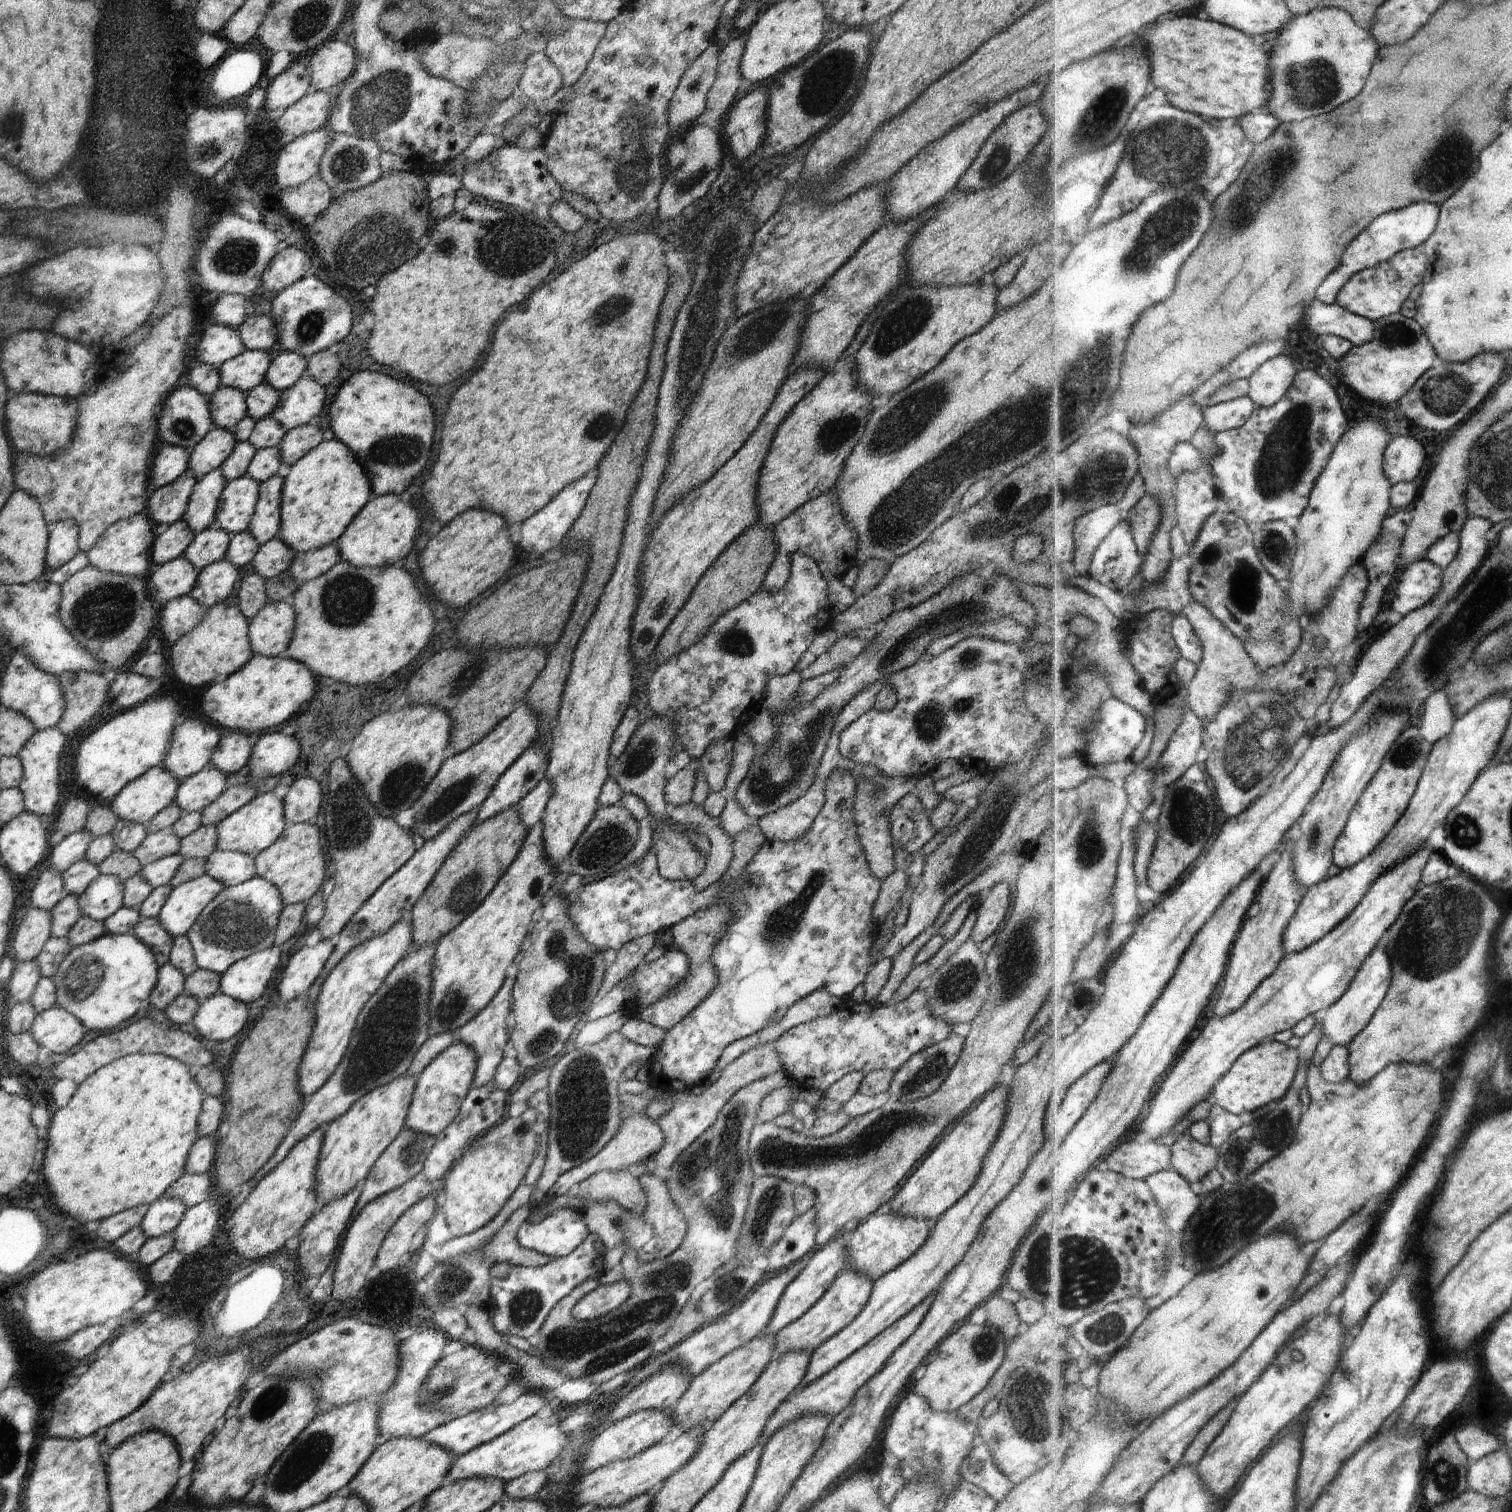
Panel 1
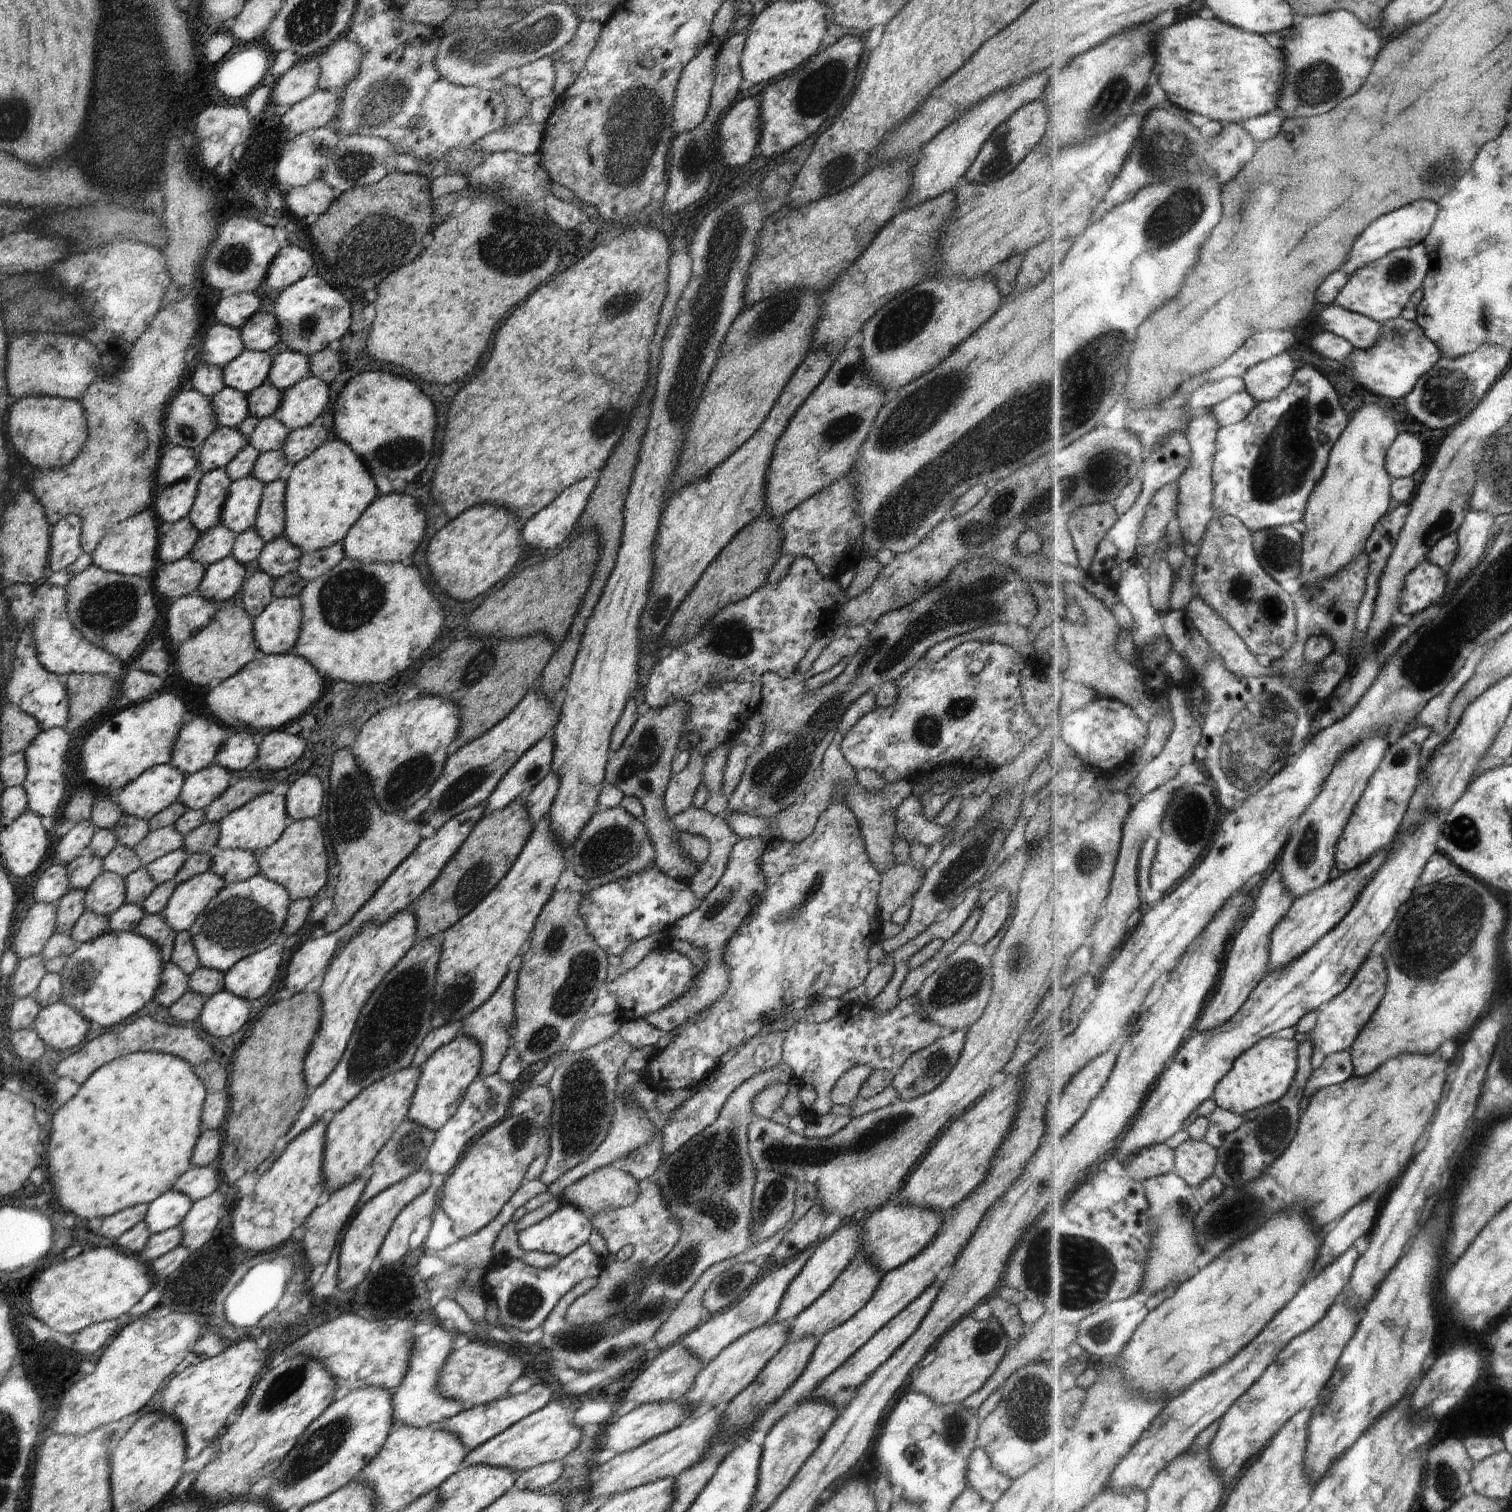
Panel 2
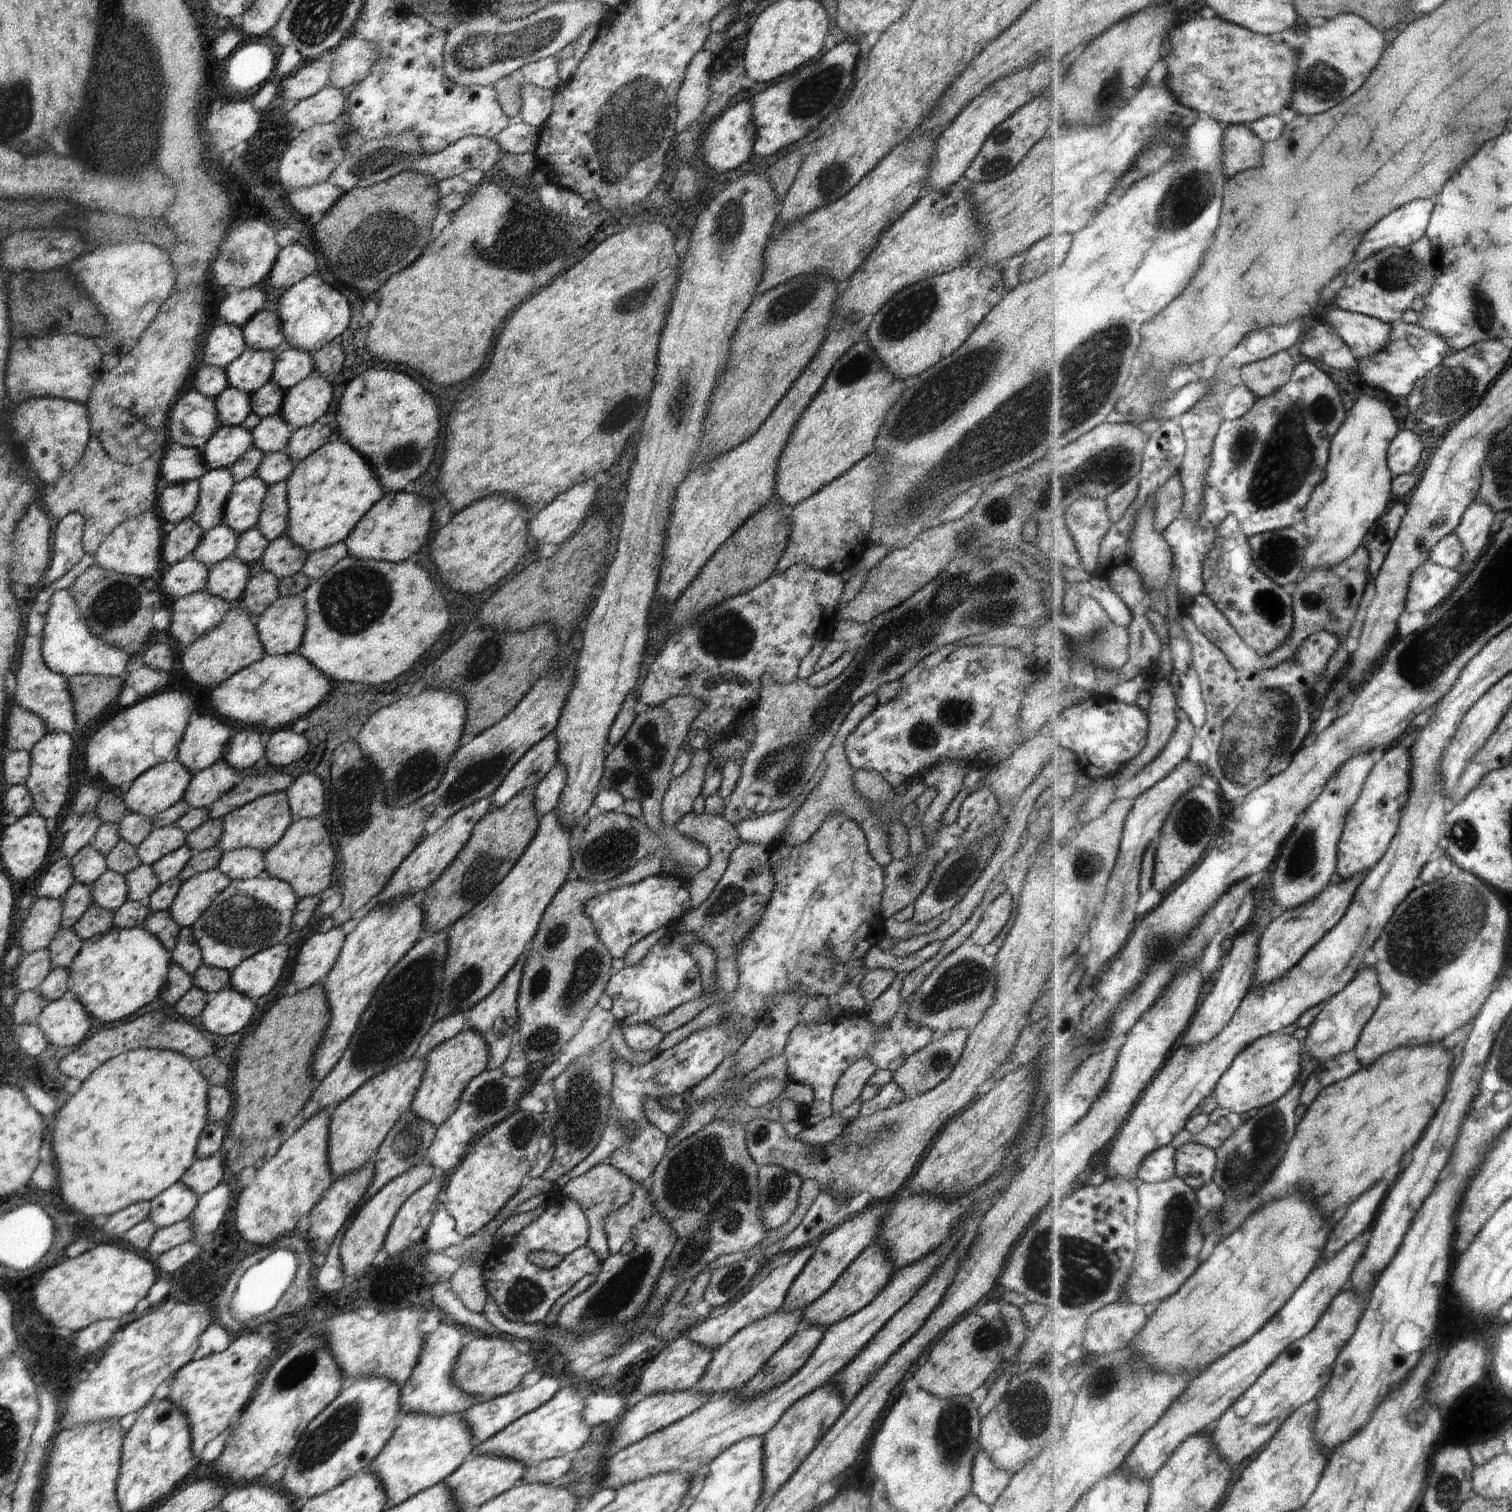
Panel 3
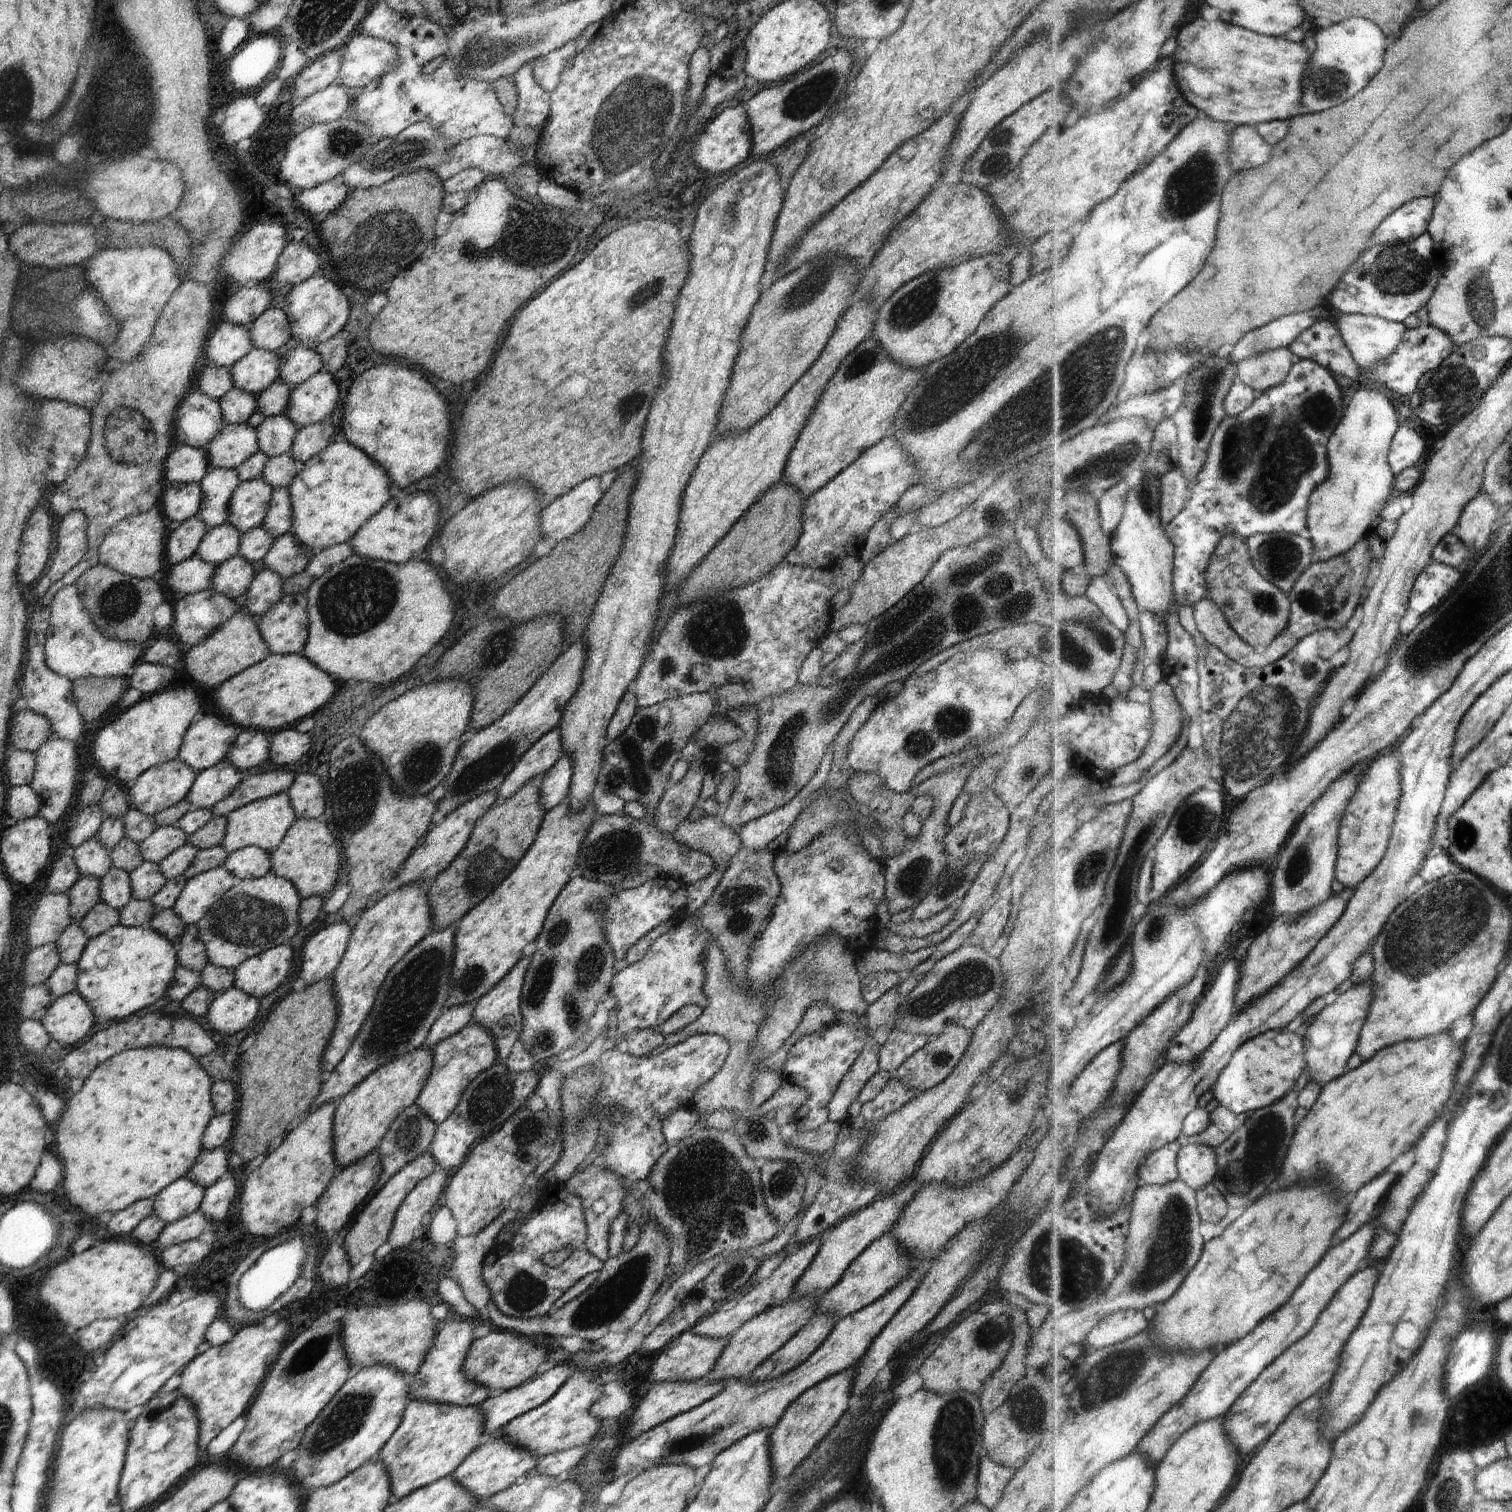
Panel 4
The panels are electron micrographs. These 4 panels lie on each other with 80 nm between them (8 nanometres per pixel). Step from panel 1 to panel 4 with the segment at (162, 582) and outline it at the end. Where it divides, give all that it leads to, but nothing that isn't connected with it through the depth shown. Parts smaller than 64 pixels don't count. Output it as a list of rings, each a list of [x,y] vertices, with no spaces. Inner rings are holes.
[[[197,554],[170,567],[164,584],[172,592],[192,594],[211,588],[216,565],[204,562]]]

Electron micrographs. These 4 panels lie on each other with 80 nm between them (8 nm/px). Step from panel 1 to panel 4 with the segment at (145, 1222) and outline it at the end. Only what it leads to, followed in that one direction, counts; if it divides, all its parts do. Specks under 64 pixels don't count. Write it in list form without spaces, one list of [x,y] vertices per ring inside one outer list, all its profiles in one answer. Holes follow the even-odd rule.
[[[186,1177],[169,1184],[152,1198],[153,1214],[167,1225],[199,1210],[205,1188]]]

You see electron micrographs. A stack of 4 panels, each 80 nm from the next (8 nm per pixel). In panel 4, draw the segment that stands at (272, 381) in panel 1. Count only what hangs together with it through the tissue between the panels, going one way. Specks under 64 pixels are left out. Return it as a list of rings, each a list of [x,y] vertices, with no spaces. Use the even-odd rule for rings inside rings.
[[[302,345],[280,356],[280,360],[278,381],[294,387],[323,368],[320,355],[315,350],[304,348]]]

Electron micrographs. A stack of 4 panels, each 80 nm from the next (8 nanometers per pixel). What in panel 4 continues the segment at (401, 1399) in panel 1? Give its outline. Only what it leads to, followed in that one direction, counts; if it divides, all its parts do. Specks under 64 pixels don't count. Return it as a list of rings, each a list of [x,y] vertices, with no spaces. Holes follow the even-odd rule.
[[[454,1317],[445,1326],[436,1330],[431,1347],[418,1367],[415,1376],[410,1377],[409,1398],[414,1401],[431,1401],[439,1405],[476,1407],[493,1394],[482,1385],[469,1381],[463,1373],[463,1362],[474,1340],[472,1333],[478,1321]]]

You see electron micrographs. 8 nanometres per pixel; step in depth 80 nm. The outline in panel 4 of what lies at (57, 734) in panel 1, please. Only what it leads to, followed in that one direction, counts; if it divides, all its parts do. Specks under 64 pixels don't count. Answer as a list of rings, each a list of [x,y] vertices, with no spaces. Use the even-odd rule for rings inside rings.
[[[53,735],[53,737],[46,739],[46,742],[41,744],[34,753],[36,766],[30,786],[41,800],[37,815],[49,823],[55,823],[68,808],[72,794],[74,794],[74,782],[76,782],[77,773],[76,746],[72,744],[72,741],[60,739]]]

